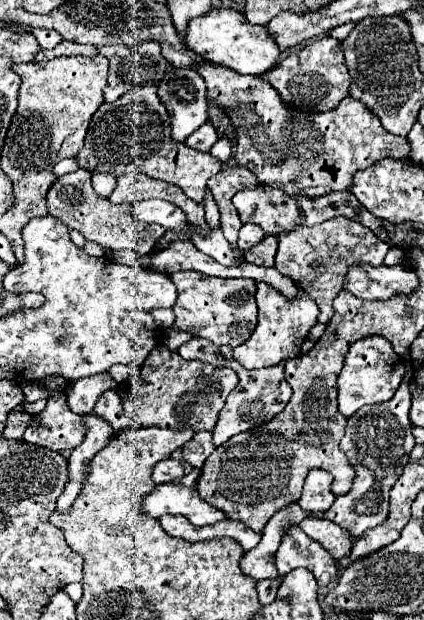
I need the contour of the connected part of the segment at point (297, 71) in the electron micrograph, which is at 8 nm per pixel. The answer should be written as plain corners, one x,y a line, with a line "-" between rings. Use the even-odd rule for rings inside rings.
324,35
308,43
298,53
284,57
272,71
262,75
280,95
280,99
292,107
308,107
312,111
332,111
348,95
352,77
344,65
344,53
340,41

